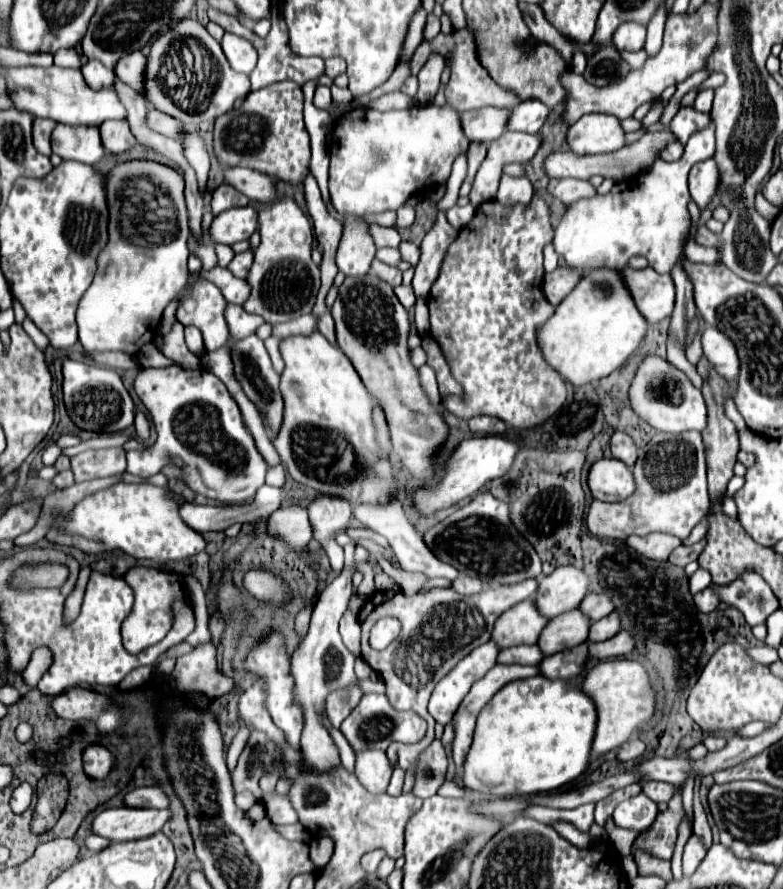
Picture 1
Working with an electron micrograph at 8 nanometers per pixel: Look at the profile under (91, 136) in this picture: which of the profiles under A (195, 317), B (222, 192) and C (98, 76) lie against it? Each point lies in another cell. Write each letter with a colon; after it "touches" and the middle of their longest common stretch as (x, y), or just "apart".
A: apart
B: apart
C: apart

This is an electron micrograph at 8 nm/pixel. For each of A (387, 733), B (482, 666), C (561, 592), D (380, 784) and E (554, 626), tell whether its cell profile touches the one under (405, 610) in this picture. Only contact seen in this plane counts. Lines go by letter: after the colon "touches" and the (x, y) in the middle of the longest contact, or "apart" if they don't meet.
A: touches (403, 711)
B: touches (445, 675)
C: touches (536, 589)
D: touches (389, 760)
E: apart

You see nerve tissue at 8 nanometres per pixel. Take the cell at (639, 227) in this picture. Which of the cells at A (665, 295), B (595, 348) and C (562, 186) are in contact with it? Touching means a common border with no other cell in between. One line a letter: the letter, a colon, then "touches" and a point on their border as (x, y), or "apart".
A: touches (657, 271)
B: touches (605, 268)
C: touches (581, 198)

